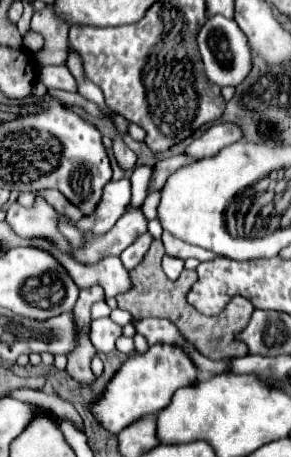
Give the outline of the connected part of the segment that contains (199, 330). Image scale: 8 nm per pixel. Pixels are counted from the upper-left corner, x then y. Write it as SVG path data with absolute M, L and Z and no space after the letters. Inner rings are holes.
M155 241L149 247L145 259L131 271L133 289L127 291L125 295L117 295L119 309L129 311L135 319L145 319L145 317L169 319L179 329L179 333L183 335L183 339L187 343L191 343L203 357L209 357L213 361L225 359L225 357L243 357L243 355L247 355L245 343L237 337L237 333L239 333L237 329L243 329L245 327L245 319L243 317L247 317L247 315L243 315L241 309L239 309L239 317L233 319L229 315L229 327L227 327L227 323L225 321L219 321L219 317L215 317L211 321L211 317L205 317L199 311L195 311L193 307L189 307L187 293L189 293L191 285L197 281L197 273L195 271L189 271L189 269L183 269L183 273L181 273L181 277L177 281L167 279L167 275L161 269L163 255L165 255L163 243L161 241Z

